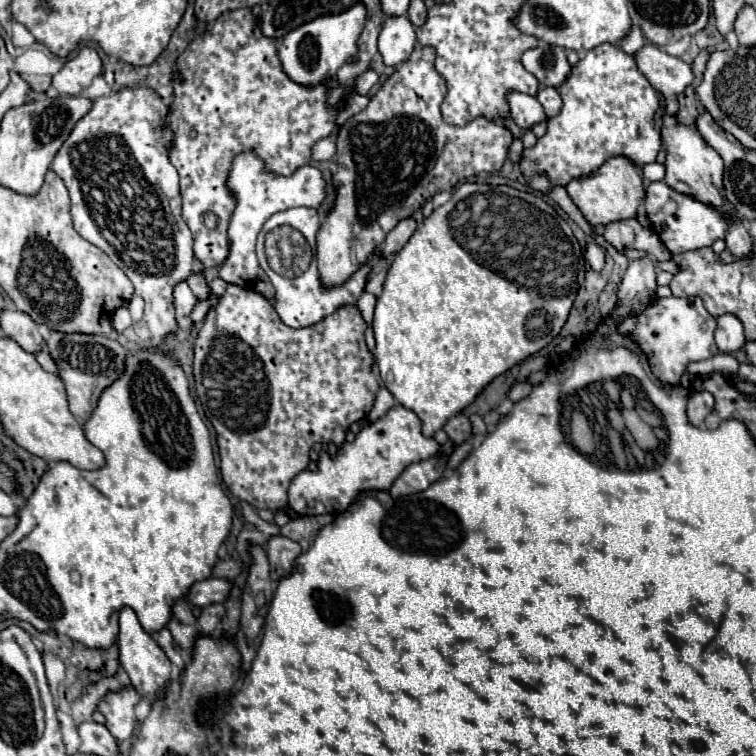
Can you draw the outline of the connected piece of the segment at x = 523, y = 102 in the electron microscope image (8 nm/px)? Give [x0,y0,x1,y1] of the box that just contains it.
[508,92,546,130]

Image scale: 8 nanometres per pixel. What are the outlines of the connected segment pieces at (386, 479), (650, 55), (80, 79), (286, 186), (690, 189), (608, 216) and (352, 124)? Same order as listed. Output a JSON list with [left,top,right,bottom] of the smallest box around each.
[[288,404,440,516],[634,46,694,98],[52,48,102,96],[220,152,326,302],[662,126,730,212],[566,156,644,226],[316,46,514,286]]

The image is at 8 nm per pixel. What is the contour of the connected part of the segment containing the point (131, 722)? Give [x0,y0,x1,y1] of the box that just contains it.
[100,688,140,742]

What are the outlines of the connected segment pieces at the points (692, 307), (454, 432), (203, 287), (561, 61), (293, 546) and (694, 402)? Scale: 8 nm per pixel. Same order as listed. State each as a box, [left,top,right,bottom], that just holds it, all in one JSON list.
[[616,296,718,386],[444,414,472,446],[188,272,210,300],[522,44,572,88],[266,536,302,580],[688,392,714,426]]

